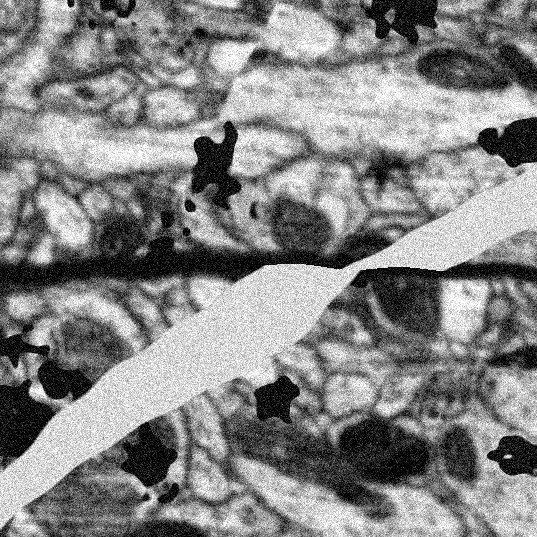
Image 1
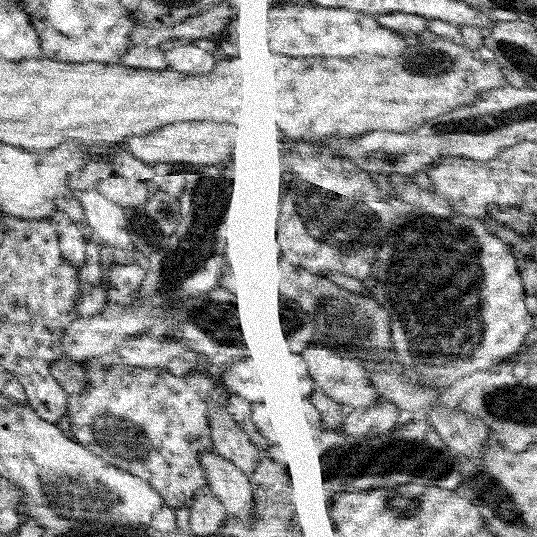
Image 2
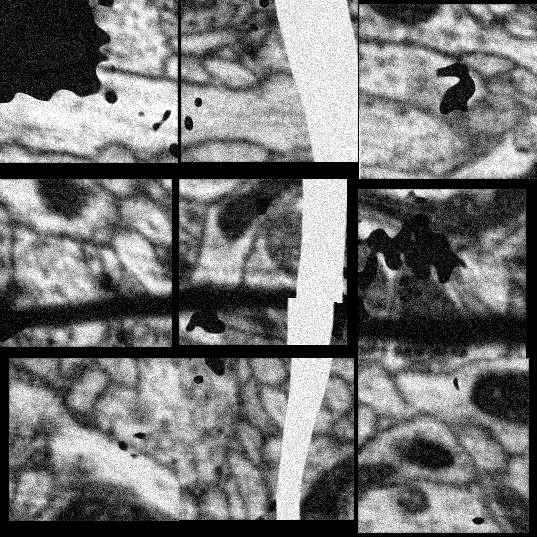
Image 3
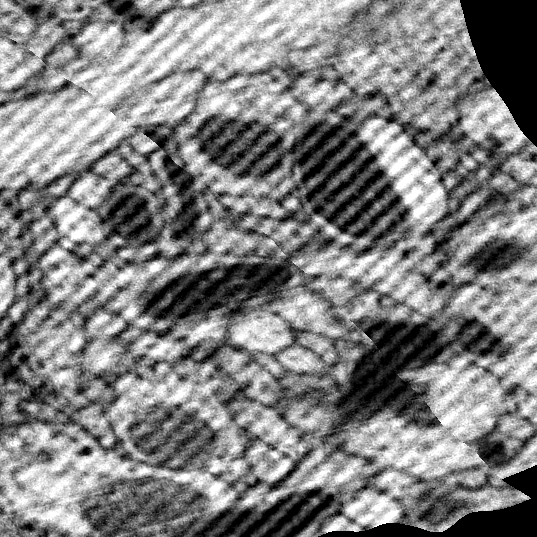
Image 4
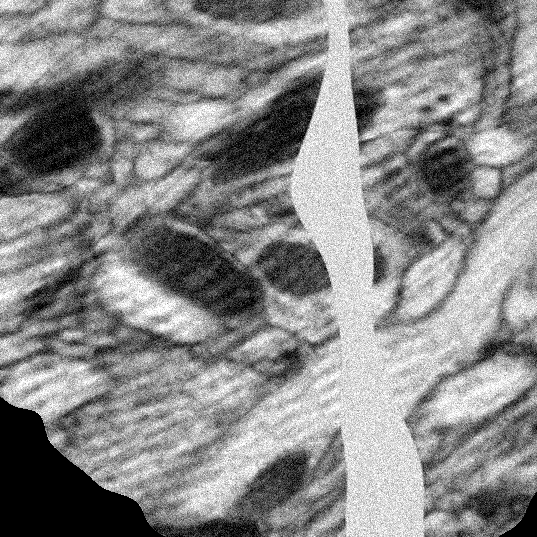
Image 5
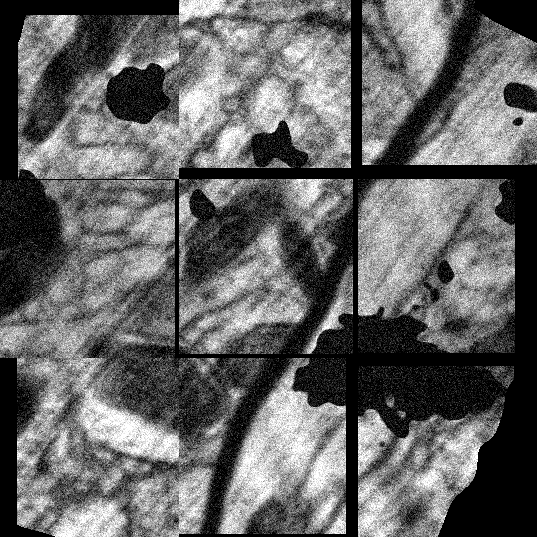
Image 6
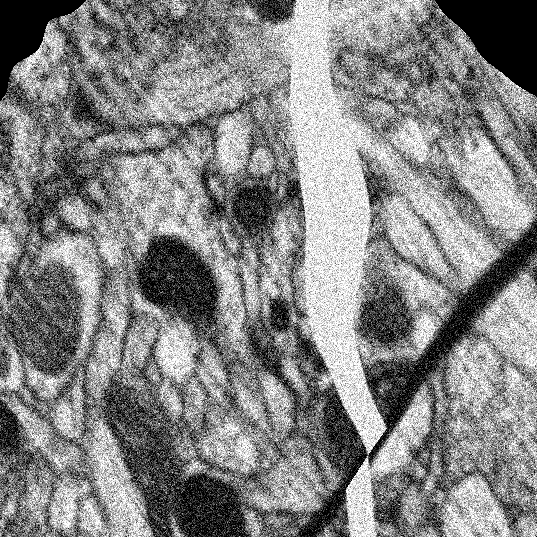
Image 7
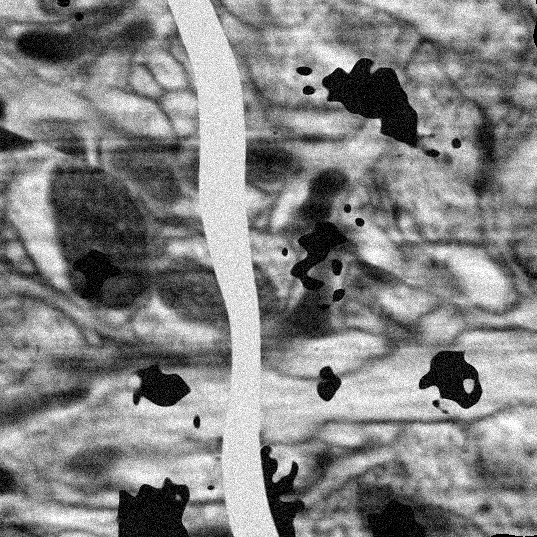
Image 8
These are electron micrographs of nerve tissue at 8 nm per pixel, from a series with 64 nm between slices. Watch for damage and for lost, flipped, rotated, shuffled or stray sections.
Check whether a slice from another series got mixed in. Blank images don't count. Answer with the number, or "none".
none

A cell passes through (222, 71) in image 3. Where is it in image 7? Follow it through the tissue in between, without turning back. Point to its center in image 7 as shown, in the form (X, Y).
(408, 136)

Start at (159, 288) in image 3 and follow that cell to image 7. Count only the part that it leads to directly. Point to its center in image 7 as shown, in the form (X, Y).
(234, 134)

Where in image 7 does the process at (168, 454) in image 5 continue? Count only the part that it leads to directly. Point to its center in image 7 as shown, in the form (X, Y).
(505, 430)

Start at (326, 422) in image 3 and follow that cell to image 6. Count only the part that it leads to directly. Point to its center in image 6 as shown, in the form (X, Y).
(112, 217)

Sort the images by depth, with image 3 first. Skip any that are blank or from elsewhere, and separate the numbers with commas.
3, 8, 2, 6, 4, 5, 1, 7

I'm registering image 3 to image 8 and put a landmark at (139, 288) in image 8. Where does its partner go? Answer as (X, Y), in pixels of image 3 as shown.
(402, 294)

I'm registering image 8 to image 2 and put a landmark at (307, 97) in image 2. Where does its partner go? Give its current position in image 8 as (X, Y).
(219, 410)

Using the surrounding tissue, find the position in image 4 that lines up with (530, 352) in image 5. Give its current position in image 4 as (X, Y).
(114, 2)

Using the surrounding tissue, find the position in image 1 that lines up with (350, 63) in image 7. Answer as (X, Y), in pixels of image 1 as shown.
(63, 100)

